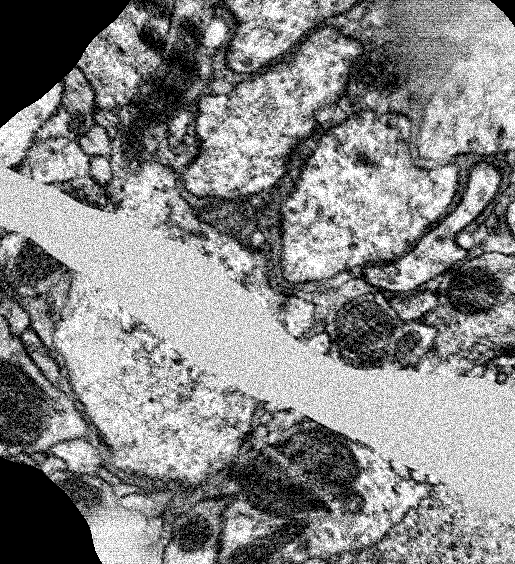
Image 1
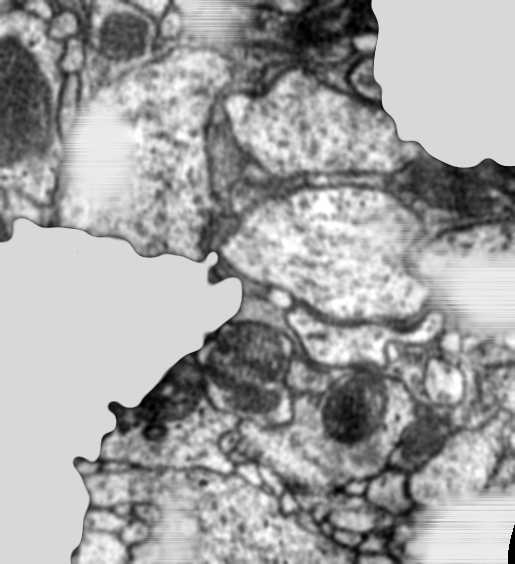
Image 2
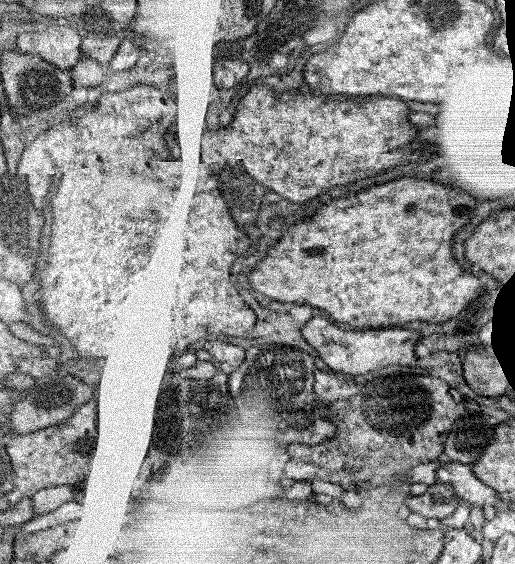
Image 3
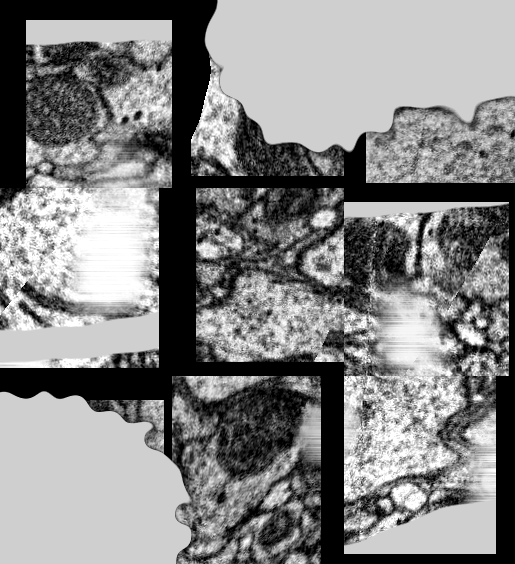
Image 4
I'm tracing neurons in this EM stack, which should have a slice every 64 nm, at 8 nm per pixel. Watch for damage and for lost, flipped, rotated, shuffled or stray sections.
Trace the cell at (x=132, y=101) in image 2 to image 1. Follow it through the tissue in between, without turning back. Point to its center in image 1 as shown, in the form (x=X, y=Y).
(x=170, y=402)

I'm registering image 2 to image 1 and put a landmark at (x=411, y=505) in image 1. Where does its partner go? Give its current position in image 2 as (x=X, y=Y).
(x=206, y=466)

